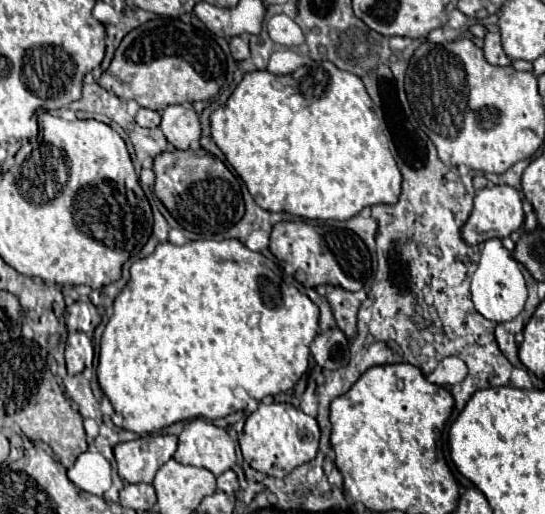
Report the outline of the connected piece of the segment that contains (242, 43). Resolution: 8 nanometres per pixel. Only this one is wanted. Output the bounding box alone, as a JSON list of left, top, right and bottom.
[229,36,249,60]

